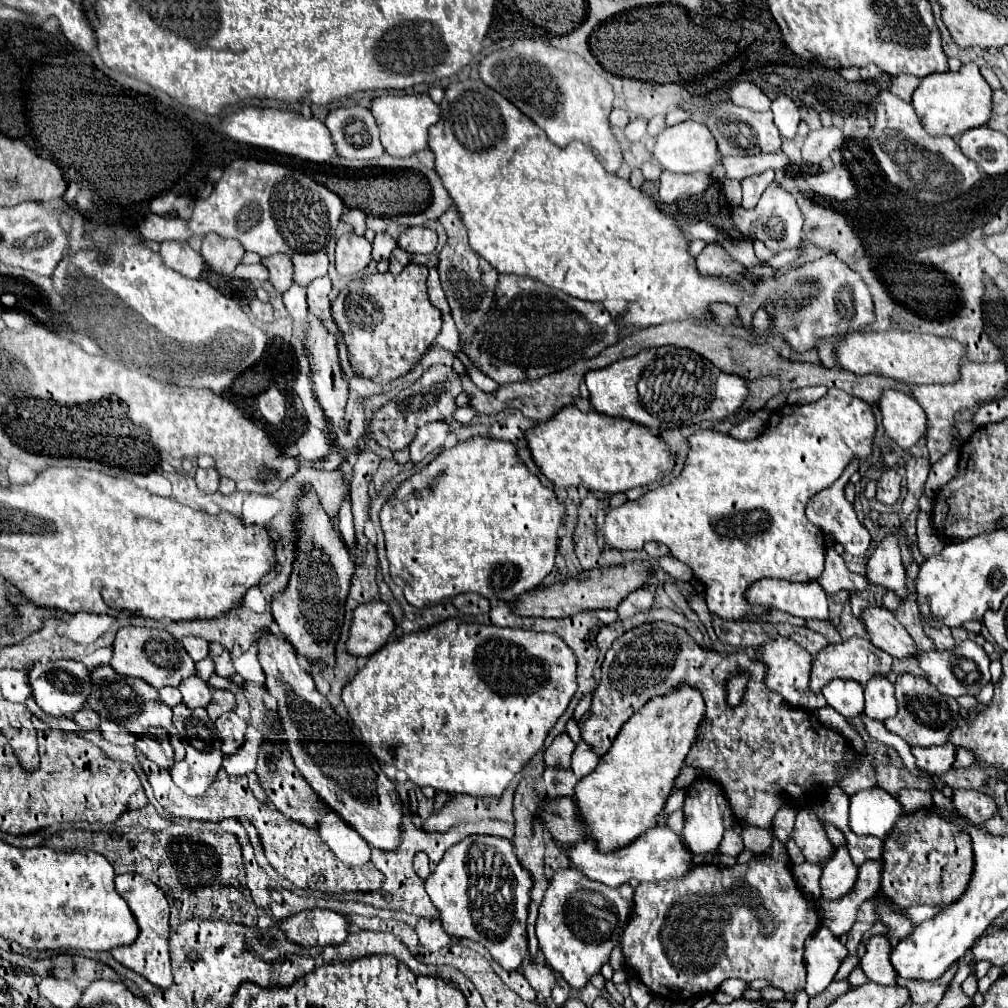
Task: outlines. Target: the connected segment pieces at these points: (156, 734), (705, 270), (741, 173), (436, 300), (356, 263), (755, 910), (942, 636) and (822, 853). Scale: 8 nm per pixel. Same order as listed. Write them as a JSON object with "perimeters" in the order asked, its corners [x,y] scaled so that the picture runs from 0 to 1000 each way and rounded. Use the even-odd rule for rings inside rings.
{"perimeters":[[[[148,722],[142,730],[134,736],[136,744],[140,744],[148,754],[156,756],[162,762],[170,762],[174,758],[174,746],[168,738],[166,726],[162,722]]],[[[701,242],[697,250],[691,254],[691,266],[695,272],[705,272],[705,274],[733,274],[741,266],[733,260],[729,260],[713,242]]],[[[777,151],[771,153],[749,153],[749,155],[725,155],[725,157],[717,157],[717,165],[721,171],[721,177],[727,179],[737,179],[739,175],[747,175],[747,173],[755,173],[763,167],[773,169],[781,165],[781,155]]],[[[428,266],[428,268],[426,268],[426,274],[424,274],[424,292],[426,292],[428,302],[436,306],[438,313],[445,312],[445,302],[443,302],[443,296],[441,296],[441,292],[439,292],[439,286],[438,286],[434,266]]],[[[350,230],[340,232],[332,246],[332,266],[338,274],[356,272],[368,260],[368,240]]],[[[767,831],[765,845],[761,845],[759,851],[753,853],[753,855],[731,857],[731,859],[727,859],[727,861],[709,861],[707,857],[701,857],[701,859],[693,859],[693,861],[689,861],[686,867],[682,867],[682,869],[678,869],[678,871],[672,871],[672,873],[666,873],[666,875],[636,875],[636,877],[630,881],[628,909],[626,909],[626,915],[622,917],[622,923],[618,925],[618,931],[616,931],[616,937],[614,937],[614,938],[616,938],[616,944],[618,944],[618,948],[620,948],[622,960],[628,960],[630,968],[632,968],[650,988],[654,988],[654,990],[658,990],[658,992],[682,992],[682,990],[691,988],[691,986],[705,986],[705,984],[709,984],[709,982],[715,978],[715,974],[721,972],[721,970],[735,970],[735,972],[739,972],[739,974],[747,974],[747,972],[751,972],[751,970],[761,970],[767,978],[775,980],[777,984],[791,984],[793,980],[799,978],[799,954],[797,954],[799,933],[813,921],[811,915],[813,915],[813,913],[811,913],[809,895],[807,895],[805,891],[801,891],[801,889],[793,883],[793,879],[791,879],[791,875],[789,875],[789,871],[787,871],[787,867],[785,867],[783,855],[781,855],[779,841],[775,839],[775,835],[773,835],[771,831]],[[682,931],[684,931],[684,935],[691,935],[693,942],[688,942],[688,940],[684,940],[684,938],[680,940],[680,937],[684,937]],[[711,933],[715,933],[715,940],[709,940],[709,942],[707,942],[707,938],[711,938],[711,937],[709,937]]],[[[914,615],[916,617],[916,623],[918,623],[918,627],[926,633],[926,637],[928,637],[928,641],[930,643],[934,643],[934,645],[943,645],[945,641],[947,641],[947,635],[945,635],[945,631],[943,631],[943,625],[941,623],[924,623],[918,615]]],[[[793,804],[785,831],[795,841],[801,855],[820,855],[828,841],[824,839],[814,813],[805,804]]]]}

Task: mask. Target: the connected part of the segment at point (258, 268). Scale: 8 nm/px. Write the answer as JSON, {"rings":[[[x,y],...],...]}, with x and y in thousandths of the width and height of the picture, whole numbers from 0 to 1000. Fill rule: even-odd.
{"rings":[[[259,261],[248,263],[237,262],[232,272],[235,276],[245,278],[252,283],[258,283],[266,279],[267,269]]]}

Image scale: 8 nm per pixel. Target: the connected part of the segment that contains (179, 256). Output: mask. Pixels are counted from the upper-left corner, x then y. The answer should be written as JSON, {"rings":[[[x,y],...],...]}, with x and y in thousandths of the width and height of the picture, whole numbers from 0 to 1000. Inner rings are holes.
{"rings":[[[182,238],[160,240],[160,256],[168,266],[172,266],[174,270],[178,270],[186,276],[197,276],[201,266],[203,266],[203,260],[201,260],[199,252],[195,252]]]}

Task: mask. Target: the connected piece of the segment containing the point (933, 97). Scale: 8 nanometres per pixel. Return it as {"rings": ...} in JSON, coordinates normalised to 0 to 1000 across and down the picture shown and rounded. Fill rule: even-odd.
{"rings":[[[959,62],[951,71],[930,71],[914,77],[910,89],[906,91],[906,107],[912,113],[918,129],[924,133],[947,135],[955,133],[961,127],[977,125],[985,113],[983,109],[983,93],[985,87],[973,75],[967,62]]]}

